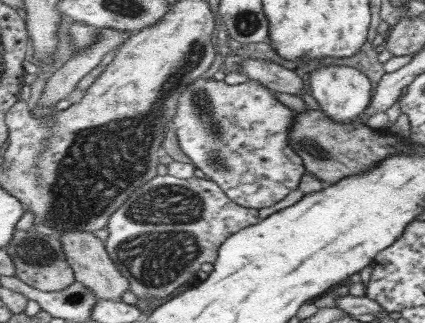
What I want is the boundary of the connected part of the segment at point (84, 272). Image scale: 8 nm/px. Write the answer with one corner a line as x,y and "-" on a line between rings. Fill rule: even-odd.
74,229
62,231
58,239
63,248
65,259
74,271
76,281
90,288
90,291
94,291
94,295
98,295
98,300
122,300
124,292
129,290
128,279
122,275
114,265
114,261
110,259
104,241
96,237
94,232

